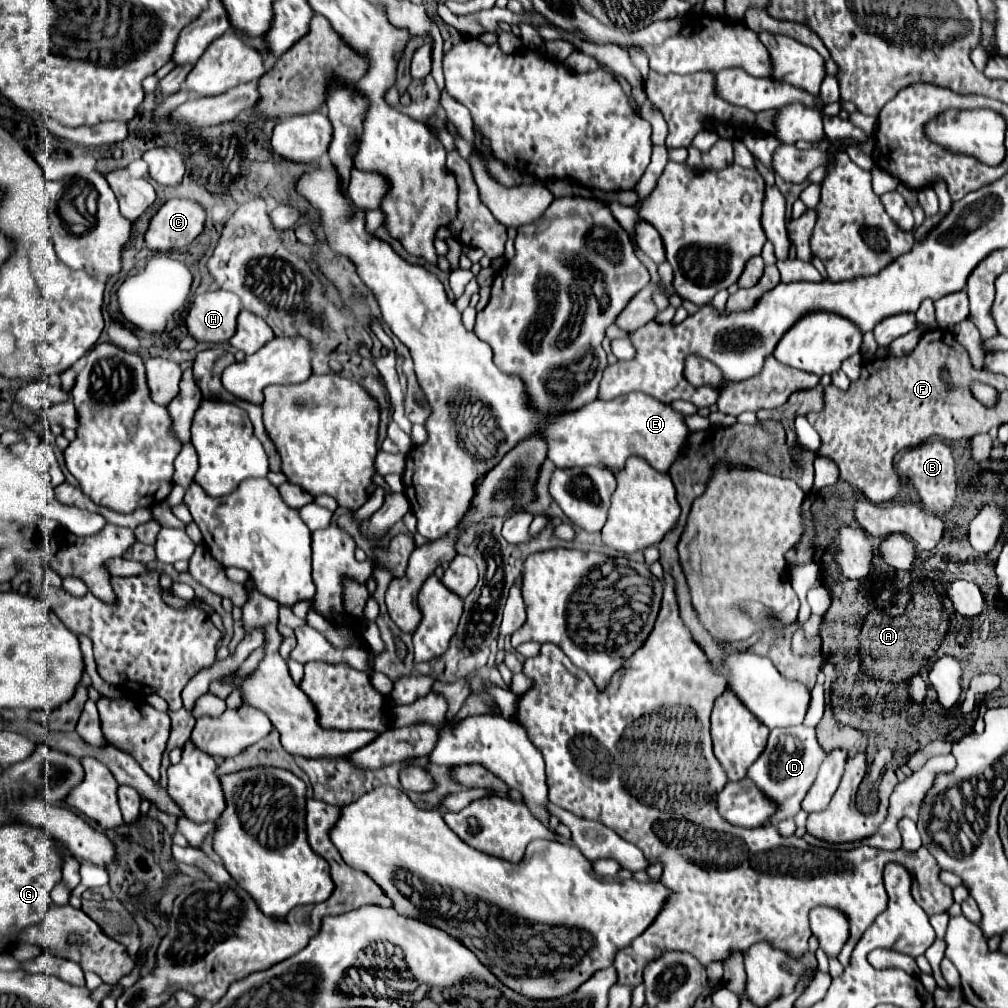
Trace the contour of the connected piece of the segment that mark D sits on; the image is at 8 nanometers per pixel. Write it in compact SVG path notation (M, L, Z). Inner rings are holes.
M796 725L796 727L784 727L784 729L770 731L766 749L746 773L746 777L752 779L752 783L756 783L760 791L764 791L764 795L772 795L772 799L780 803L780 811L776 811L776 815L772 815L772 819L768 821L770 825L778 825L780 821L794 817L800 811L800 803L804 795L808 793L812 781L816 779L818 767L824 761L824 757L826 753L818 745L812 727Z

